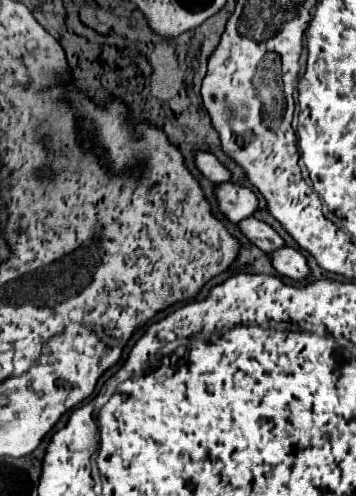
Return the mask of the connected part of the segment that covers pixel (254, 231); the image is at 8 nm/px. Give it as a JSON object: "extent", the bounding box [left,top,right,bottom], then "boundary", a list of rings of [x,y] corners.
{"extent":[239,217,285,253],"boundary":[[[255,217],[243,219],[243,221],[239,223],[239,229],[241,229],[261,251],[265,251],[265,253],[269,253],[269,251],[273,251],[273,249],[285,247],[285,241],[281,239],[281,235],[279,235],[271,225],[263,223],[263,221],[257,221]]]}

